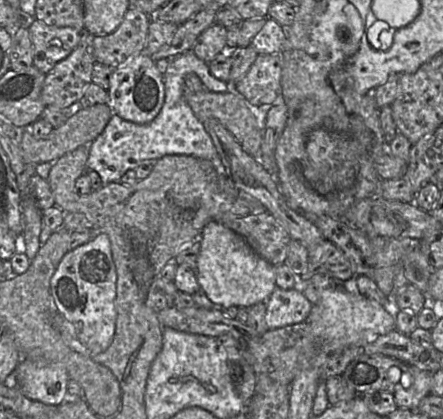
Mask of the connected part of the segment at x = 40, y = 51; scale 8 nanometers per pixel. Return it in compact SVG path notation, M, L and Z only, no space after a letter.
M32 19L29 32L33 46L33 65L48 74L76 48L83 30L50 26L41 20Z

